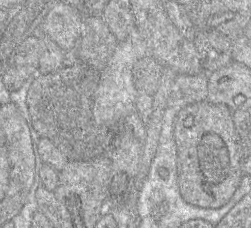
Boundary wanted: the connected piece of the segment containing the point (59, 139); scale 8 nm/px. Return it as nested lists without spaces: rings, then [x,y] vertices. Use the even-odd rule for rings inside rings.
[[[83,61],[48,73],[36,74],[27,94],[34,129],[51,140],[69,161],[87,161],[109,153],[118,129],[100,127],[93,116],[94,94],[100,71]]]

